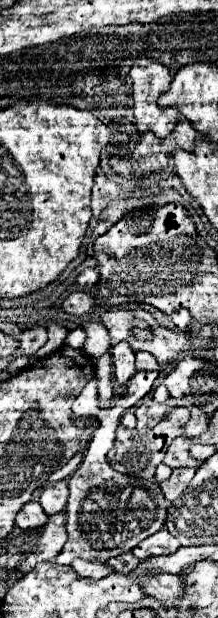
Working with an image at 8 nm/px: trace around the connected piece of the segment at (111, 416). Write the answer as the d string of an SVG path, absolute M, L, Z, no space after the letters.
M137 371L125 385L125 393L117 397L117 405L109 409L97 409L95 417L99 425L93 431L93 439L87 443L87 455L79 469L69 477L69 501L67 501L67 543L63 551L57 555L59 565L69 565L75 557L85 561L105 563L121 553L131 551L137 543L153 535L163 527L167 501L161 495L161 489L153 481L137 479L131 475L117 473L107 463L107 449L113 447L115 431L121 423L121 415L133 407L141 397L145 397L153 381L157 379L157 371Z

